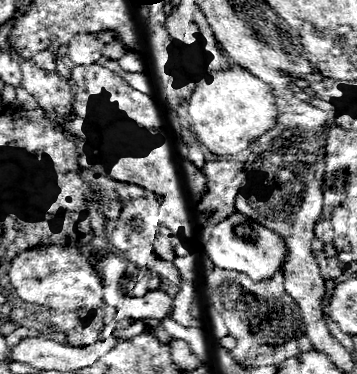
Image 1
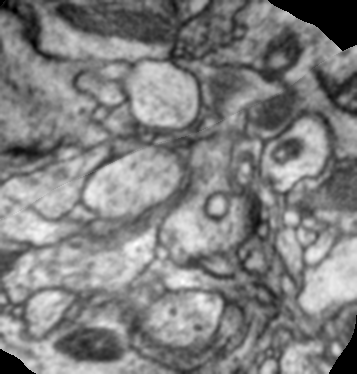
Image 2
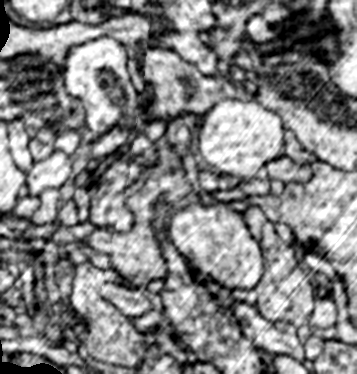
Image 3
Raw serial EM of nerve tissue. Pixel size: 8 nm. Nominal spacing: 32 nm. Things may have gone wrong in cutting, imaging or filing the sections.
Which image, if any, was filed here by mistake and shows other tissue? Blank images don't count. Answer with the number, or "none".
none

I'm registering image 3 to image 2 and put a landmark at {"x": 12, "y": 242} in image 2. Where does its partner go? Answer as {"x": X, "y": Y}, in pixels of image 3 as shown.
{"x": 275, "y": 357}

